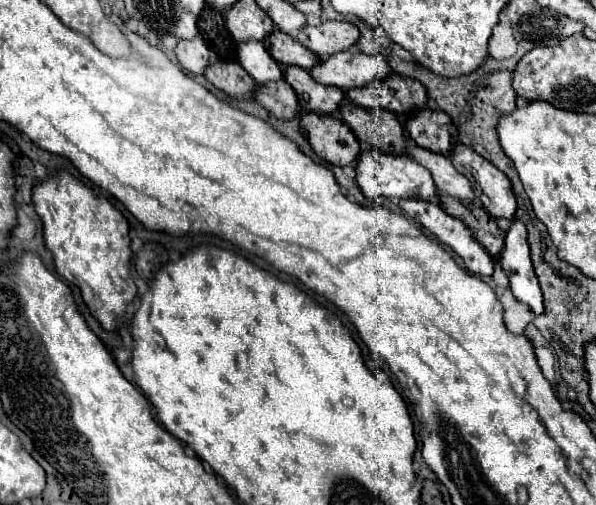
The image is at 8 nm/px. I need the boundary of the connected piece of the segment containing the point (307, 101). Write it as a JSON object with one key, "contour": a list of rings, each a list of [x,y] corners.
{"contour":[[[286,67],[284,75],[296,91],[302,111],[314,111],[318,115],[332,115],[338,111],[340,101],[344,99],[342,89],[314,81],[312,75],[300,67]]]}

